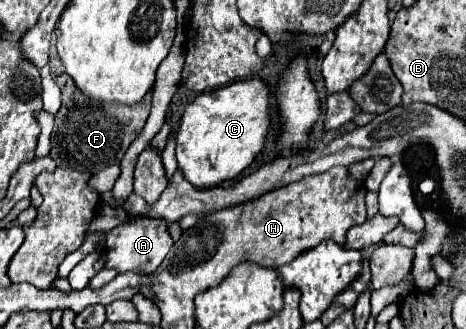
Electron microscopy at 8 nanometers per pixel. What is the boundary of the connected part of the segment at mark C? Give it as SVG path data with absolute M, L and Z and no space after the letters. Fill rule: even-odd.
M251 78L199 94L183 112L177 132L177 162L195 188L211 188L239 176L263 150L269 126L269 88Z

